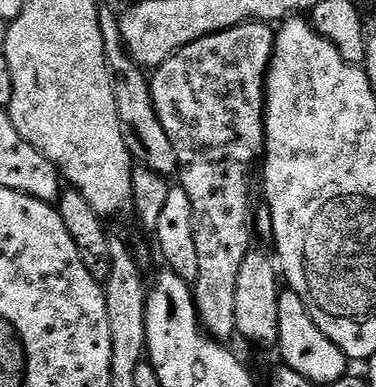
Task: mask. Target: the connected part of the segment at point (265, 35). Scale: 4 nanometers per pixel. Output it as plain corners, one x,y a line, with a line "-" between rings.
248,21
230,27
224,31
218,31
212,35
201,37
185,49
173,53
162,65
154,68
151,80
151,96
153,105
157,109
157,117
161,121
161,129
165,129
169,141
173,141
173,150
177,153
179,169
177,172
178,186
189,193
189,205
193,205
193,245
197,245
197,277
193,284
193,294
195,297
195,308
197,317
203,330
216,341
228,341
235,339
237,335
237,316
236,316
236,298
237,298
237,277
241,274
241,264
245,262
245,257
253,250
251,239
256,238
255,217
253,214
253,202
251,203
251,182
256,182
257,168
265,154
265,144
263,141
263,114
267,111
267,71
271,67
271,54
275,51
276,32
266,23
257,23

